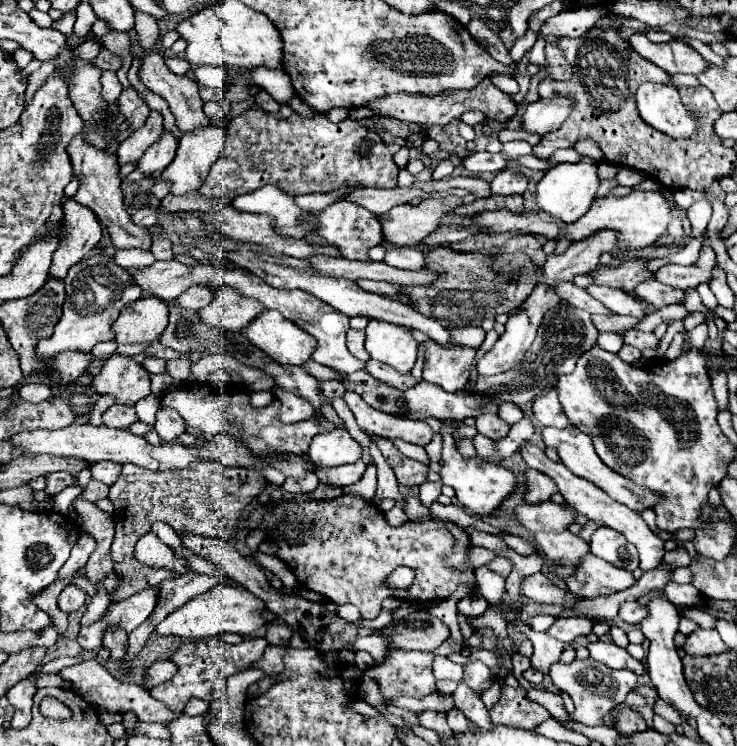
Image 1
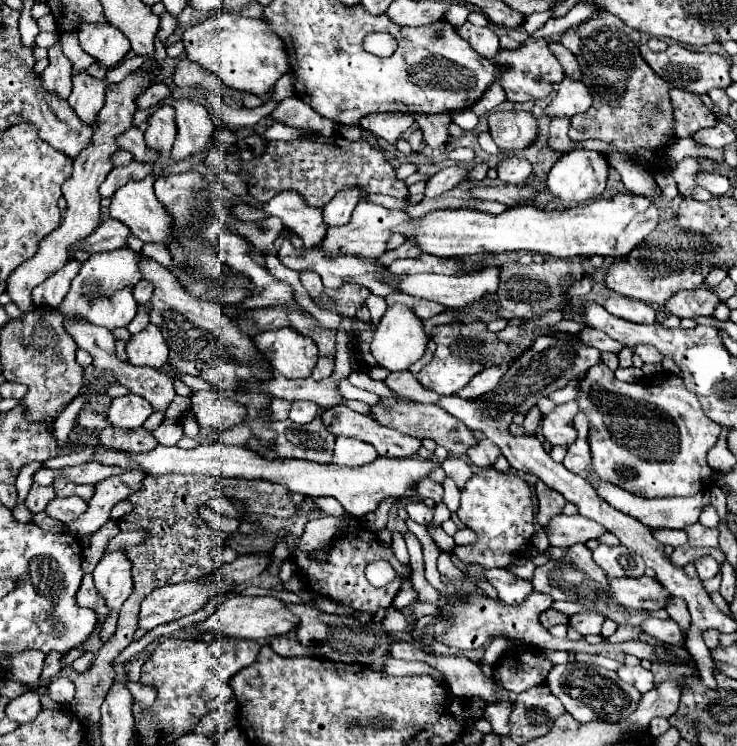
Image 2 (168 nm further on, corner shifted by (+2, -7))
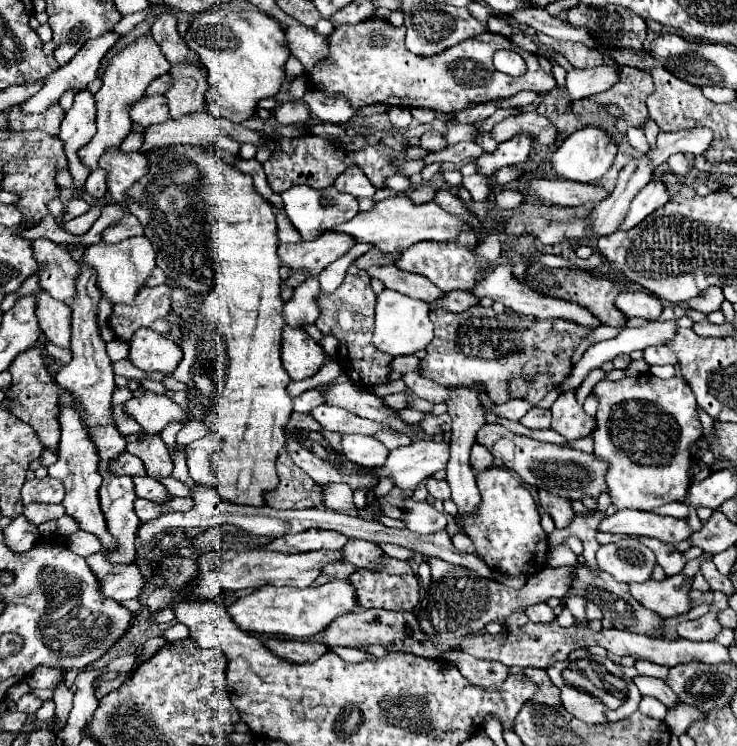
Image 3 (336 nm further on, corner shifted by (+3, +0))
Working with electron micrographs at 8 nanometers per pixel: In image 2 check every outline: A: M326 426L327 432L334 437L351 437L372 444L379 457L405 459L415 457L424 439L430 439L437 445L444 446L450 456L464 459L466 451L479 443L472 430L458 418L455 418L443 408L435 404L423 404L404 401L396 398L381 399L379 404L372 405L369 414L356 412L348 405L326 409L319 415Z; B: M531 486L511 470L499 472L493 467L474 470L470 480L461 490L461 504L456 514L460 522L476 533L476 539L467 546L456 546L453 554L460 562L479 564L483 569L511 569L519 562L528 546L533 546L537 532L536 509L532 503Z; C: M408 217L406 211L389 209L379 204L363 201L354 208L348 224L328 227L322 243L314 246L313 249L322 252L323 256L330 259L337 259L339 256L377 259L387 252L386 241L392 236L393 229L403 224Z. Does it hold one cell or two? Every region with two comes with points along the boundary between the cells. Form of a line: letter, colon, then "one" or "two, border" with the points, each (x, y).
A: two, border (369, 415), (380, 423), (411, 435), (420, 441)
B: one
C: one

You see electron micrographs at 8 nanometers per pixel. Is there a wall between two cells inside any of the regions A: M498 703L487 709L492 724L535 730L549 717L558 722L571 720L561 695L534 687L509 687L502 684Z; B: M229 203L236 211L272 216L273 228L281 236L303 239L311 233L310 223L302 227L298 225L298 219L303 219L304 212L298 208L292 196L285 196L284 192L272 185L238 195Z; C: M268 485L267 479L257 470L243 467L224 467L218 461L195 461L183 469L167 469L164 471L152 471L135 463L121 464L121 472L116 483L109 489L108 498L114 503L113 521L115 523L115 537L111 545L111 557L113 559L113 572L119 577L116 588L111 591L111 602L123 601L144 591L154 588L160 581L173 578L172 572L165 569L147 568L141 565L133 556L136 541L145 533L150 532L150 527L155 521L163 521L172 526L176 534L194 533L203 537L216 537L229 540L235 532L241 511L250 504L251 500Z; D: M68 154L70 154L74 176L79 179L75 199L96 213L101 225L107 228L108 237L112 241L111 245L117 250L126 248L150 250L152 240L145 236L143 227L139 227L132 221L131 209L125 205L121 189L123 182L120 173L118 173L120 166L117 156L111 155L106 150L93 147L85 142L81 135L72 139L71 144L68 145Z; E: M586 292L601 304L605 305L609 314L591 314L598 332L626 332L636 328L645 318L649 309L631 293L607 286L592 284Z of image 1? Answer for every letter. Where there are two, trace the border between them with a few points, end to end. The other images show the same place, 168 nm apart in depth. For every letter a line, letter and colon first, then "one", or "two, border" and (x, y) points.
A: two, border (526, 689), (526, 695), (541, 704), (551, 716)
B: one
C: one
D: one
E: two, border (609, 314), (627, 315), (644, 316)

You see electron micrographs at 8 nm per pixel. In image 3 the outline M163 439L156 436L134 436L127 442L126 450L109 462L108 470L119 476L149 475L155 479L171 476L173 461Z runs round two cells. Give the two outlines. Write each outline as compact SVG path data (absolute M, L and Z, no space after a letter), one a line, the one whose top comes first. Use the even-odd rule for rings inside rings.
M134 436L127 442L126 451L135 455L145 465L146 474L155 479L171 476L173 461L163 439L156 436Z
M126 450L120 453L116 459L109 462L108 470L119 476L143 476L146 475L145 465L139 458Z

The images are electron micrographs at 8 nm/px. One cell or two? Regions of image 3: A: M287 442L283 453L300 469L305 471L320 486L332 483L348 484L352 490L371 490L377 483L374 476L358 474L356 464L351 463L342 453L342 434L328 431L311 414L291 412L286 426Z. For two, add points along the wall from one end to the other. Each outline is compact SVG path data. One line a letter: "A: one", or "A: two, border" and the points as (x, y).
A: one

